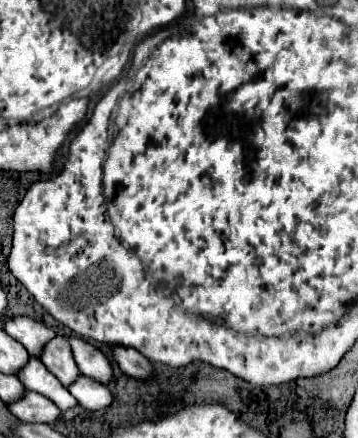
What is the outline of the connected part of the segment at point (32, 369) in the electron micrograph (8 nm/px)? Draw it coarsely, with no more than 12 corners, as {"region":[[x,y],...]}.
{"region":[[39,358],[17,372],[25,390],[43,394],[59,410],[77,400],[43,366]]}

